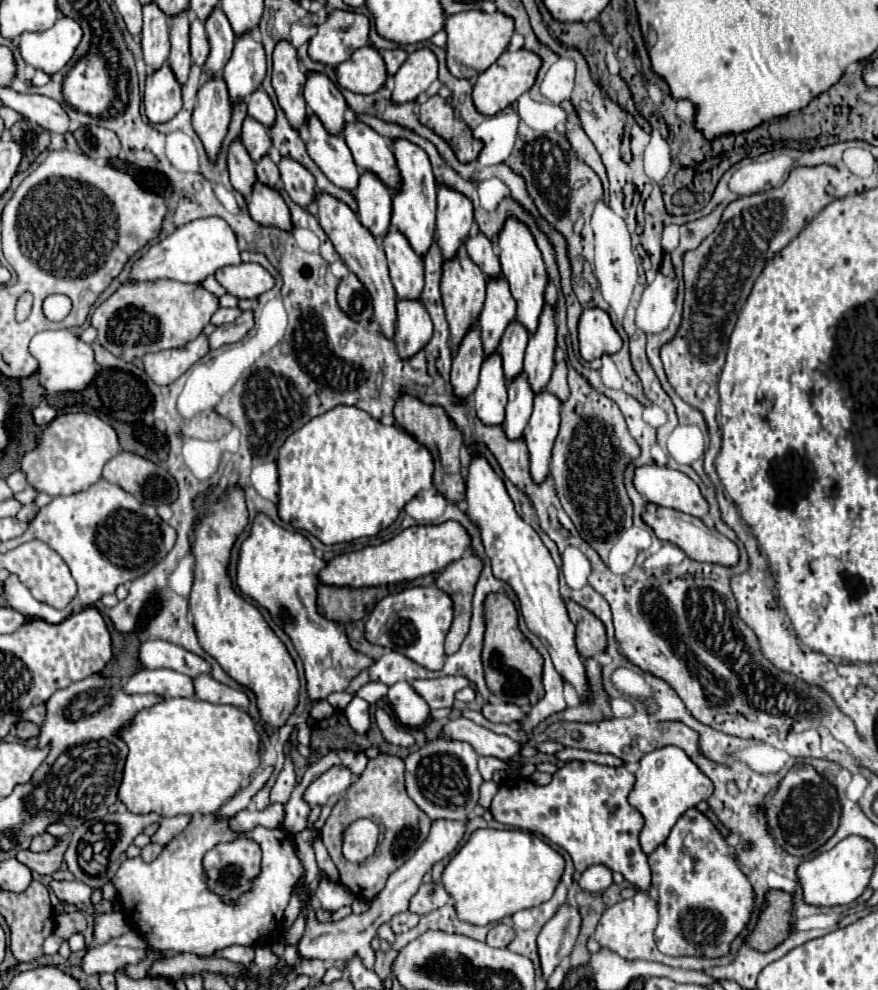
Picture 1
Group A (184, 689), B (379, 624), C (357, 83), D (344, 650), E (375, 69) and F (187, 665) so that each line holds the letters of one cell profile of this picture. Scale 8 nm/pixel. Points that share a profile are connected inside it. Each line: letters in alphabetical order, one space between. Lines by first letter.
A
B
C E
D
F

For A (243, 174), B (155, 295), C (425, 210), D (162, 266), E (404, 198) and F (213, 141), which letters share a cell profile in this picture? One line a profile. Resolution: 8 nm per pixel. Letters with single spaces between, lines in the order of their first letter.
A
B
C E
D
F

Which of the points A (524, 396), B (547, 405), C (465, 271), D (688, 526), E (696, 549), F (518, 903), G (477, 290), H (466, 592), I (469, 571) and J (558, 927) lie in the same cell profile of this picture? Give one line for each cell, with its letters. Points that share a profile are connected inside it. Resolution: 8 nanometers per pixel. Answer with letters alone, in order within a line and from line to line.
A
B
C G
D E
F
H I
J

